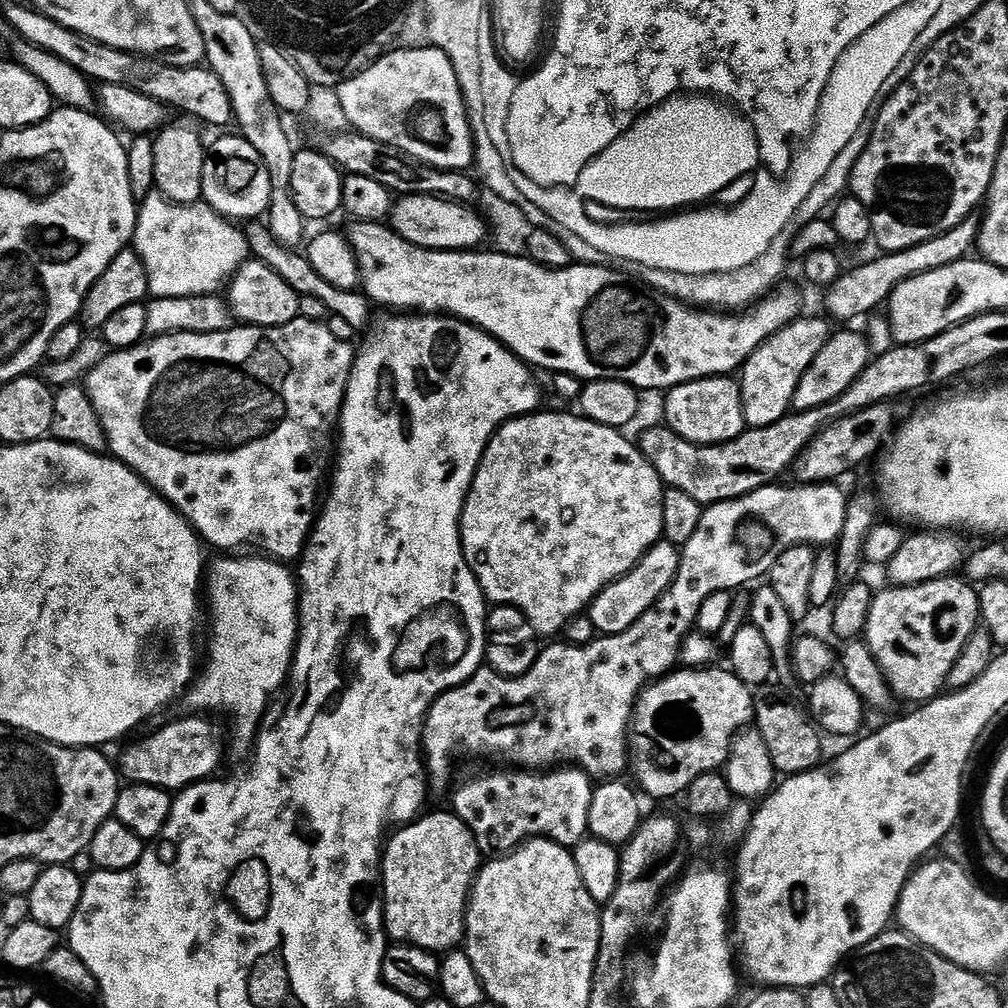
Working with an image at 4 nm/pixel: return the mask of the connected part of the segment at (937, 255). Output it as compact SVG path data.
M958 227L941 236L910 247L906 251L885 253L866 264L855 265L848 275L846 282L836 289L825 291L824 306L827 312L838 320L850 320L862 314L871 315L881 303L889 299L893 289L902 281L928 270L938 269L944 265L965 259L975 245L975 237L966 235L965 227Z

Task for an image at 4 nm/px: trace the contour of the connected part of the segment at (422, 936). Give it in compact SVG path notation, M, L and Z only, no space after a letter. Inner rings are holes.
M455 811L430 812L391 833L382 852L382 896L387 901L387 919L396 928L400 927L401 934L409 936L407 939L411 943L433 950L452 950L466 936L472 885L475 884L482 867L482 844L476 833Z

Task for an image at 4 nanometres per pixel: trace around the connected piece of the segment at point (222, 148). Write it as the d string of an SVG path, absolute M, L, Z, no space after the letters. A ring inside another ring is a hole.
M240 134L224 136L213 148L211 145L210 155L204 162L202 190L203 203L232 222L252 222L263 217L271 206L273 194L271 174L266 162Z

